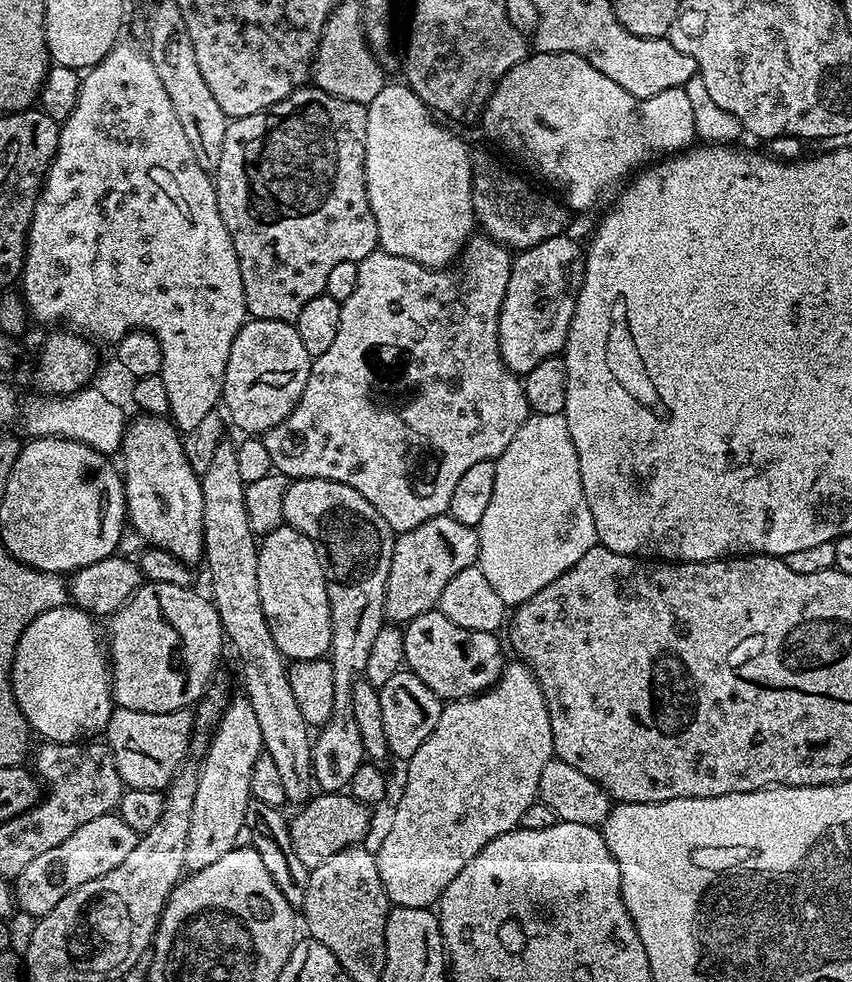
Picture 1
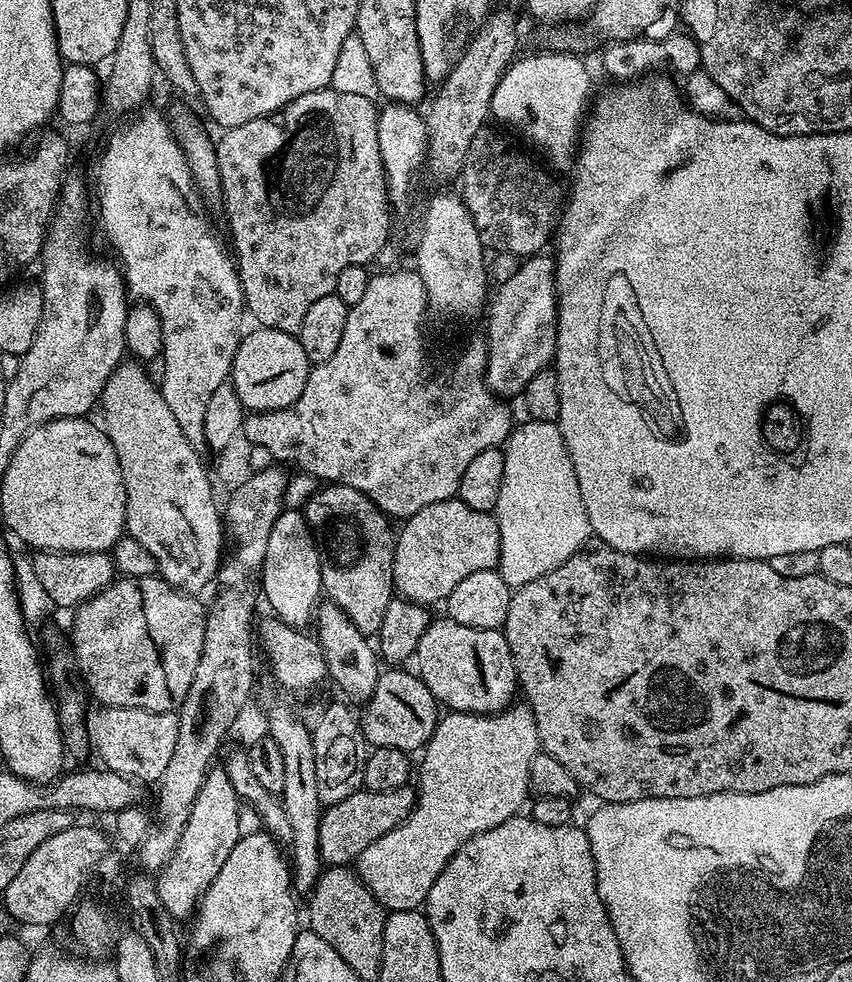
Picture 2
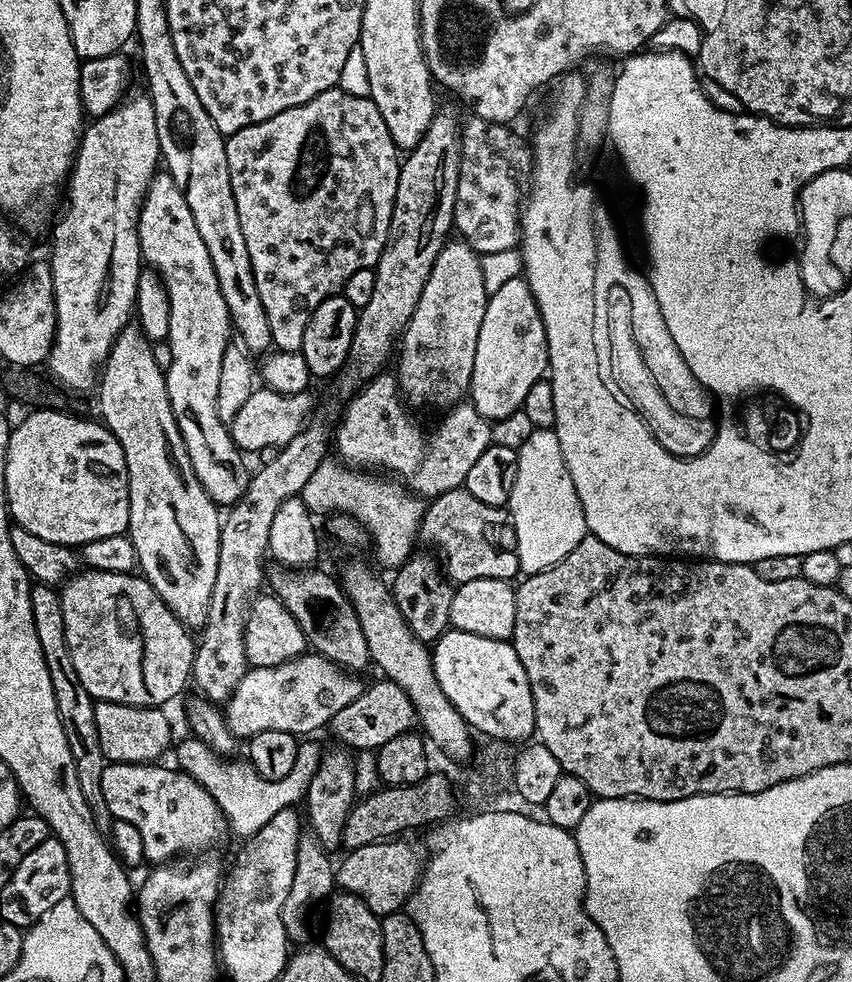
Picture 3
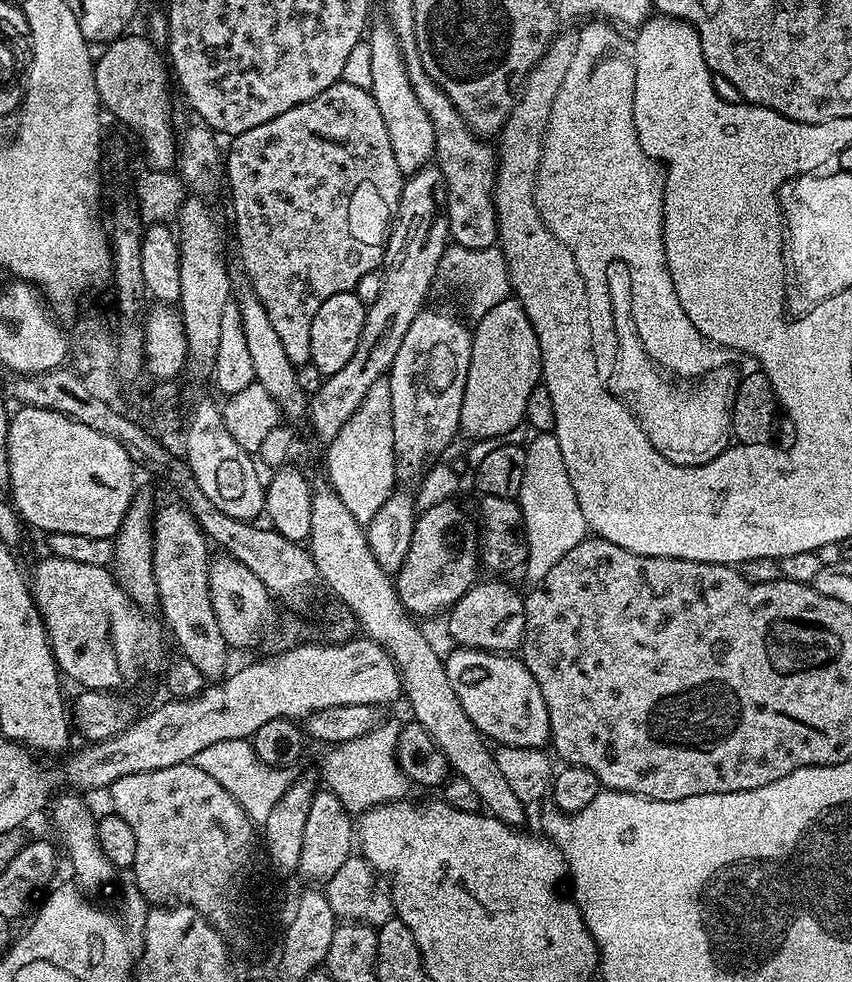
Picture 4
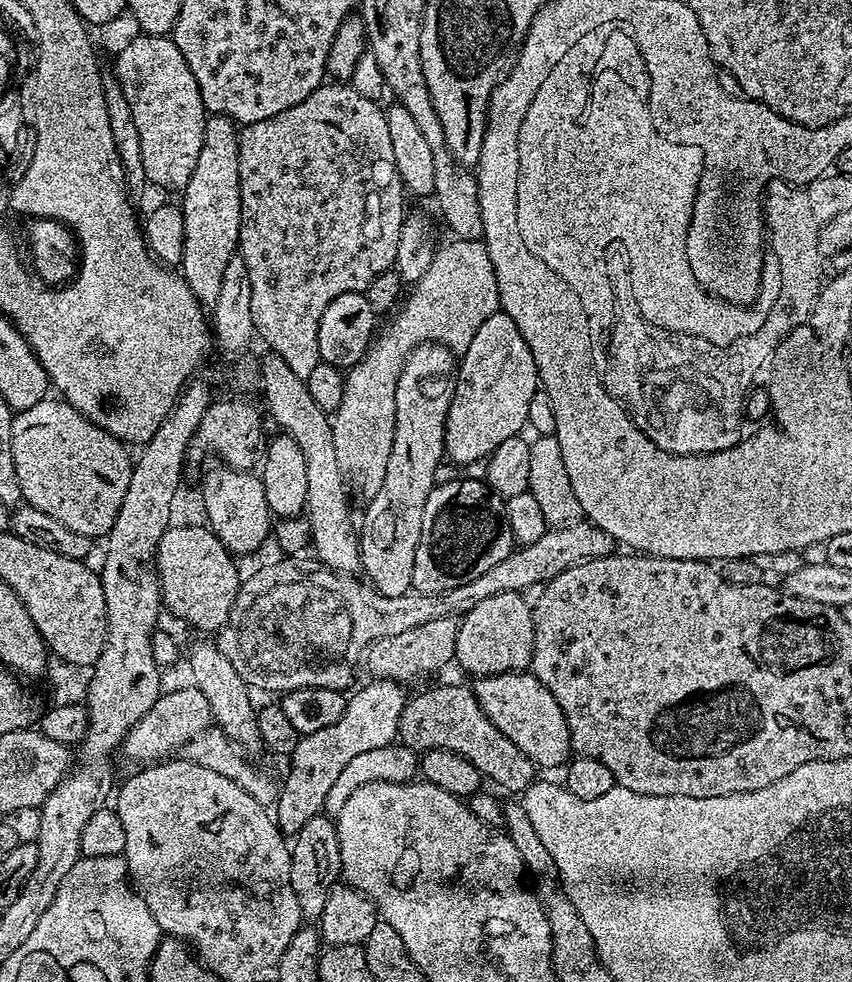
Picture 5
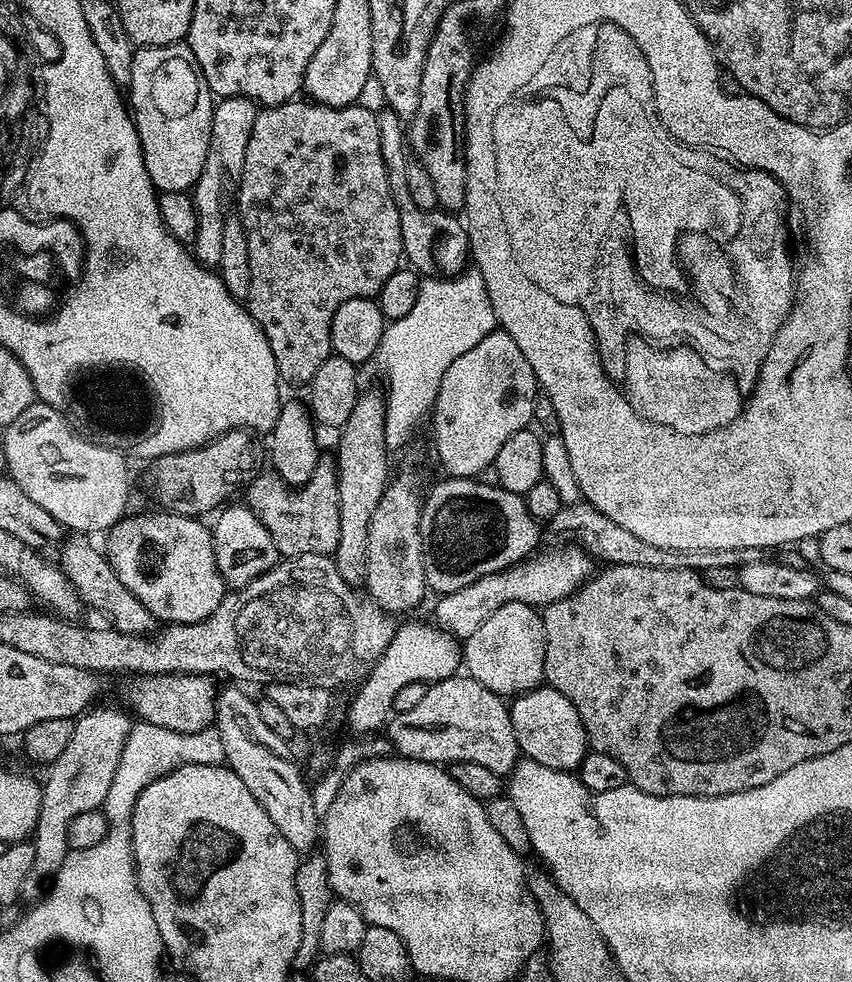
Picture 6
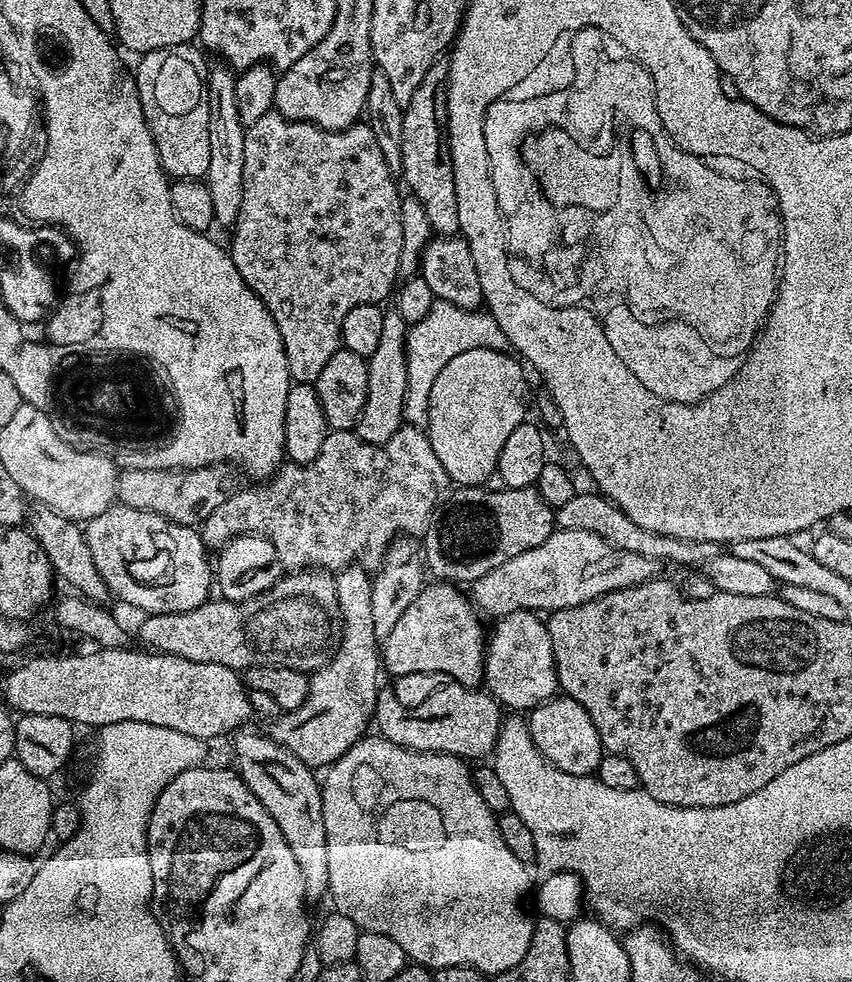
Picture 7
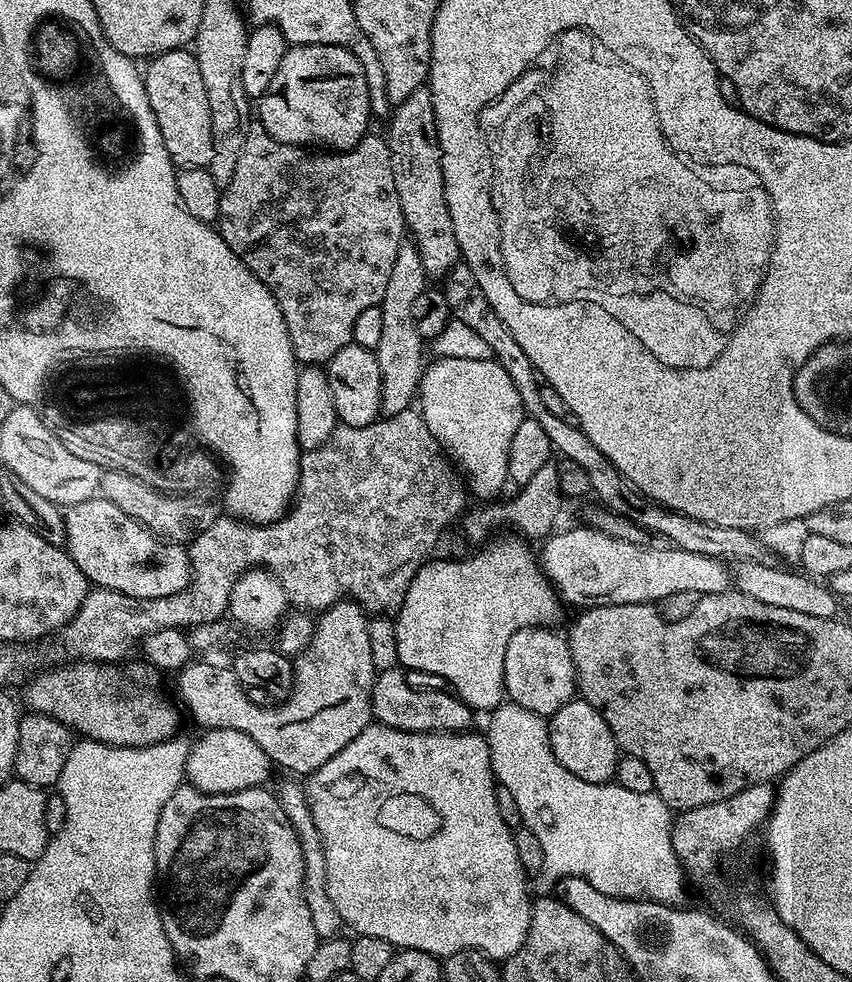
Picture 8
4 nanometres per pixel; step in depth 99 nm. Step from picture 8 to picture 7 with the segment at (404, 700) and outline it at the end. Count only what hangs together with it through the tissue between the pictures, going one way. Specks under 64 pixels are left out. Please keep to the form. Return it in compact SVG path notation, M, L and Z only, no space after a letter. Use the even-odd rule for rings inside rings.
M455 682L445 685L418 701L413 708L407 708L392 692L377 691L375 731L384 739L415 752L445 752L465 762L473 762L479 756L491 757L502 723L501 705L479 687L467 688Z

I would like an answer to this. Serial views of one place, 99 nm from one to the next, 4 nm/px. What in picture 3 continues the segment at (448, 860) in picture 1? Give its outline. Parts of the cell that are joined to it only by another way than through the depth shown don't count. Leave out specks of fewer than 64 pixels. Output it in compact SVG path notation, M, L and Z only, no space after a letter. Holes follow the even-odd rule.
M389 838L379 844L367 844L351 849L344 861L339 861L335 869L336 884L350 894L354 894L378 917L389 916L391 912L401 911L411 898L413 890L422 875L422 856L404 838Z

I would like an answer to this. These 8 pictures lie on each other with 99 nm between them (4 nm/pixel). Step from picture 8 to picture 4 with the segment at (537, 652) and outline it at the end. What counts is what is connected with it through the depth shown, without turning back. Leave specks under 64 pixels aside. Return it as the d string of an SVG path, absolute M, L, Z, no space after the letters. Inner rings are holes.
M488 578L483 582L472 585L472 589L466 595L461 596L459 602L453 604L448 616L448 632L456 639L455 643L462 648L481 648L483 652L502 652L512 654L523 645L524 627L526 626L526 614L524 613L524 596L516 593L508 584L503 584L503 579Z

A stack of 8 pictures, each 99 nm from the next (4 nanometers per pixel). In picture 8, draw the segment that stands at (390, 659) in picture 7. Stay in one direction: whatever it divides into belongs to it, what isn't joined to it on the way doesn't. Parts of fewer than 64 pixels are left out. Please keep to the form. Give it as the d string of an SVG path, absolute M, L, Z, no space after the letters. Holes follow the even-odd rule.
M508 535L512 536L485 543L481 552L465 560L429 559L414 574L394 616L398 634L397 661L405 669L413 668L416 672L441 676L449 684L445 685L460 697L462 703L483 714L491 713L505 699L504 659L510 638L518 634L518 630L552 628L566 611L555 588L545 576L544 569L540 567L537 553L531 552L519 535Z

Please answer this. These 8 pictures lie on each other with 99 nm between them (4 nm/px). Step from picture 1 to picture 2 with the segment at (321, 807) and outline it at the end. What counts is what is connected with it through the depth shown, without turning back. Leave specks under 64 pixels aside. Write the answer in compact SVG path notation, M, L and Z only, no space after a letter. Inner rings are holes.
M415 787L391 788L385 792L361 790L342 798L342 802L329 804L321 811L318 826L318 850L321 861L328 866L351 865L382 834L398 827L412 813L418 792Z

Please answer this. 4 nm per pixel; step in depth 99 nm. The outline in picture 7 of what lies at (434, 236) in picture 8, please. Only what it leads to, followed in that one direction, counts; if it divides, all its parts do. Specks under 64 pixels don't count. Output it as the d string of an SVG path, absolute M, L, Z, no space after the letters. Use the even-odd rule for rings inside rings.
M437 62L430 66L430 70L426 70L426 78L422 78L422 86L418 86L418 90L414 90L414 98L410 98L410 102L404 105L404 121L402 122L402 166L400 172L402 173L402 180L408 183L407 191L411 195L418 198L418 202L422 202L422 210L426 210L426 218L430 220L430 226L433 233L437 237L455 237L460 231L458 226L458 197L454 194L454 166L452 165L452 159L448 153L448 133L446 131L448 127L448 115L446 114L446 102L448 101L448 66L447 63Z

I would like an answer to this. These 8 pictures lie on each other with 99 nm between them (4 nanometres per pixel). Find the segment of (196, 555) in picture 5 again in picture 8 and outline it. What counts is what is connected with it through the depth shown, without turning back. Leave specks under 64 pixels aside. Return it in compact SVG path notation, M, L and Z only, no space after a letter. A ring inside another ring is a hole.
M99 494L81 504L67 505L64 544L68 556L74 558L89 585L109 588L135 600L173 596L192 579L192 561L183 543L154 535L146 526L130 518L130 514L122 514L114 502Z

